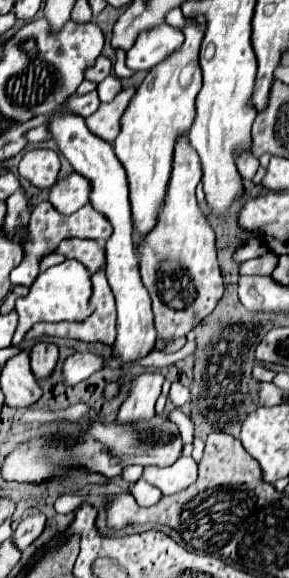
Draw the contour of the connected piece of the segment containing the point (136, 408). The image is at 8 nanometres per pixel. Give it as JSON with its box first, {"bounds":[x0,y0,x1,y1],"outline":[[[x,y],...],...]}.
{"bounds":[117,373,163,425],"outline":[[[143,373],[133,381],[129,399],[121,405],[117,413],[119,425],[125,423],[137,423],[141,419],[153,419],[155,417],[155,401],[161,395],[161,385],[163,385],[163,375],[153,375],[153,373]]]}

